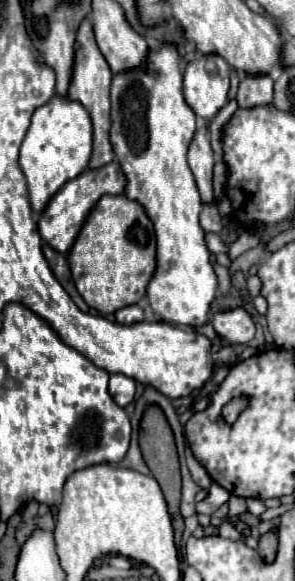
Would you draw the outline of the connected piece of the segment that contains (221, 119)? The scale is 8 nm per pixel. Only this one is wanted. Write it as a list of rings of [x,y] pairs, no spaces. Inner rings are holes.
[[[230,100],[212,120],[210,120],[210,132],[212,132],[212,148],[216,154],[222,154],[222,128],[224,124],[230,120],[230,116],[236,112],[238,108],[238,102],[236,100]]]

